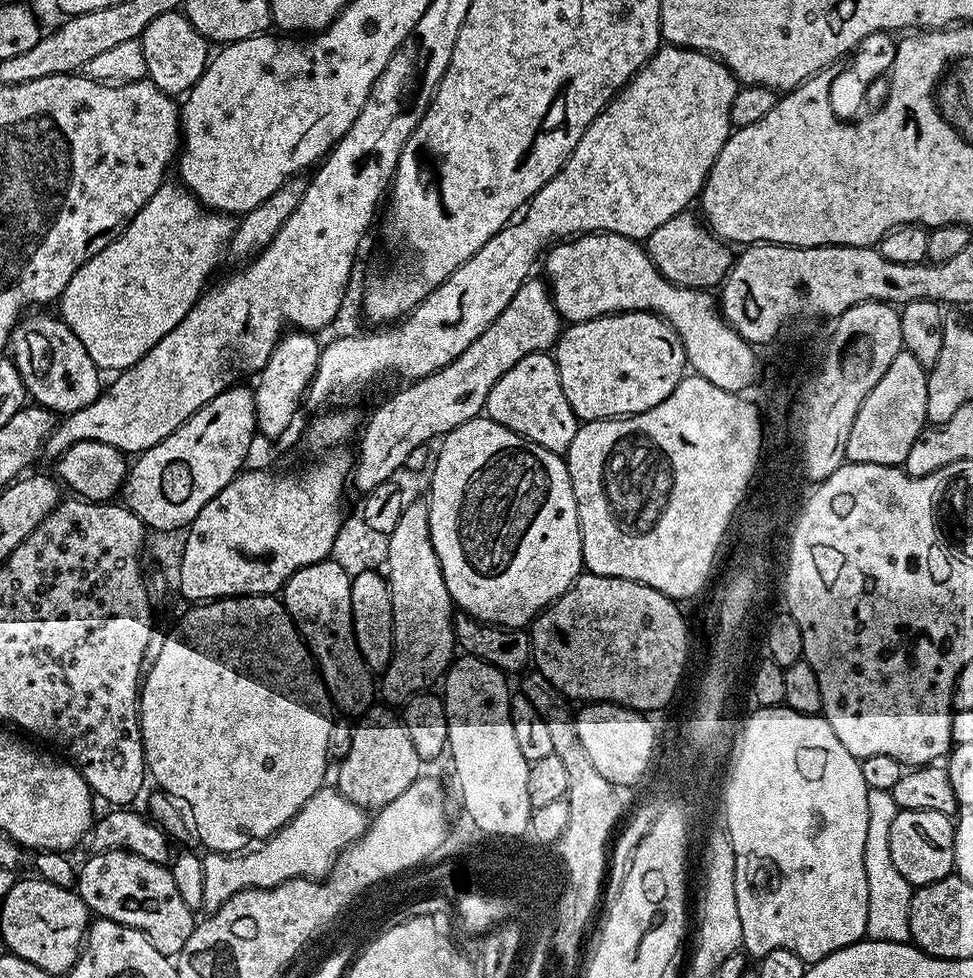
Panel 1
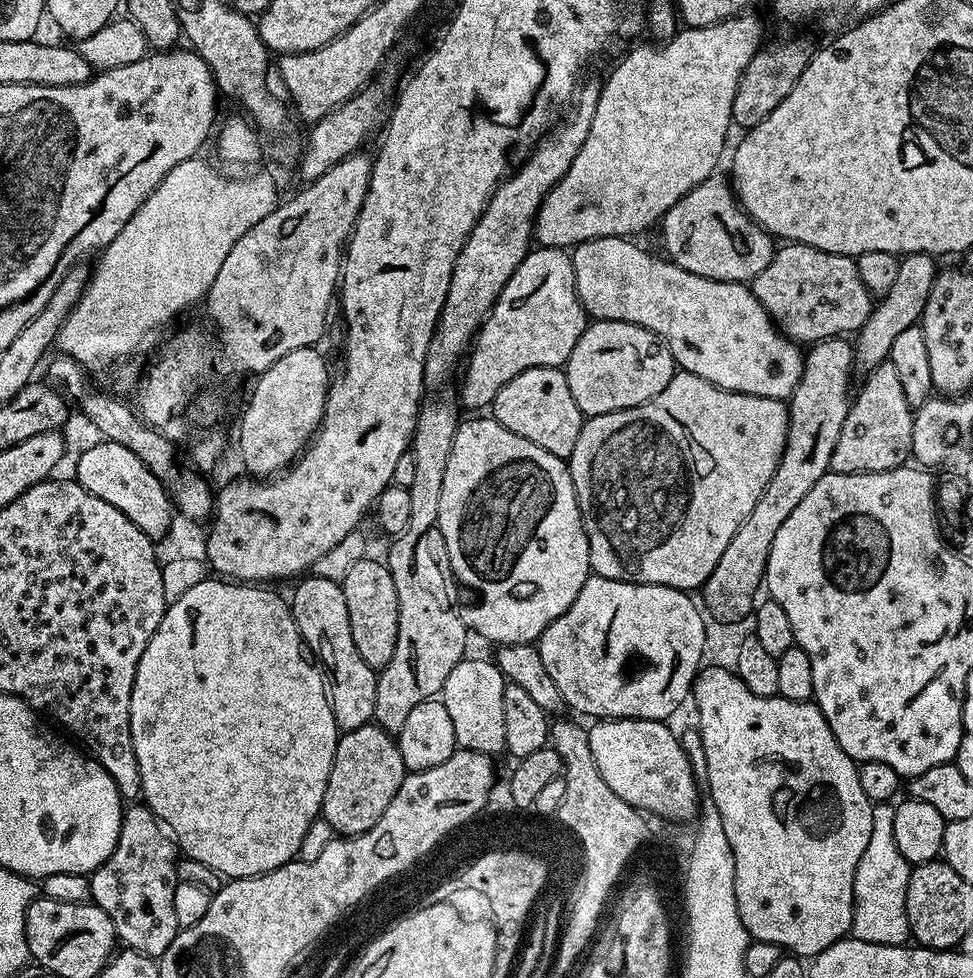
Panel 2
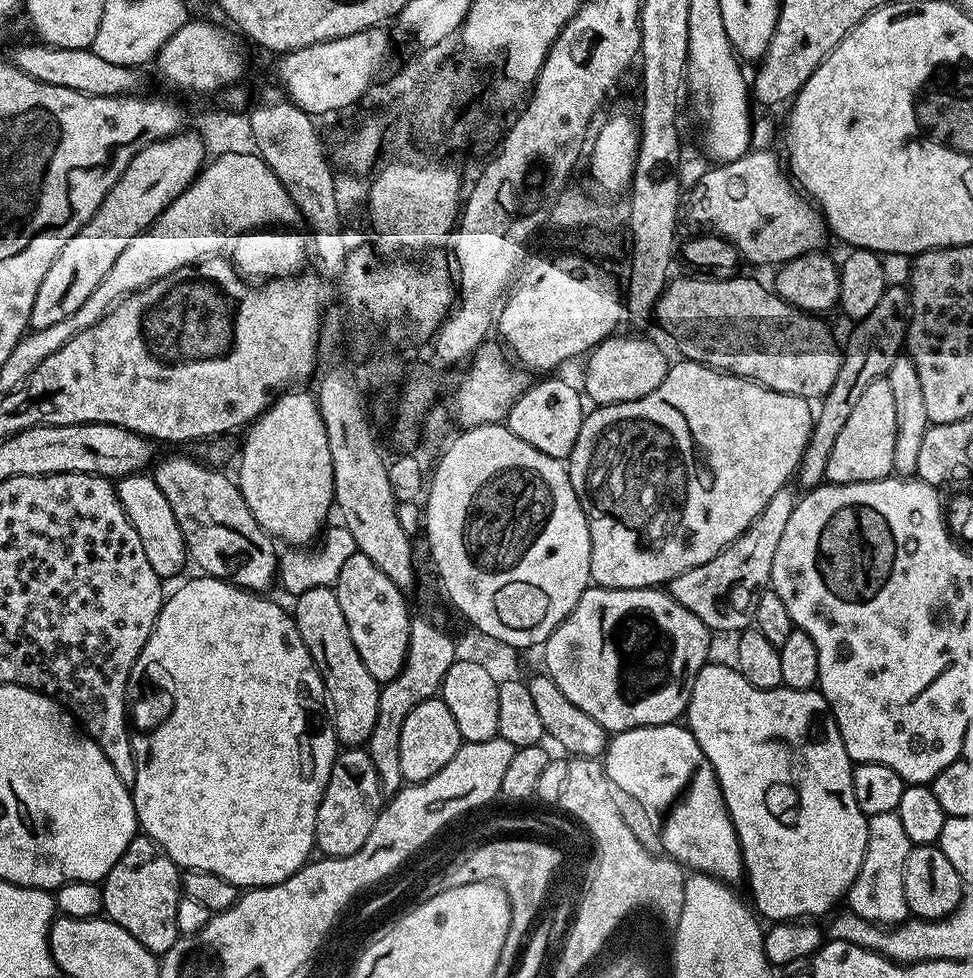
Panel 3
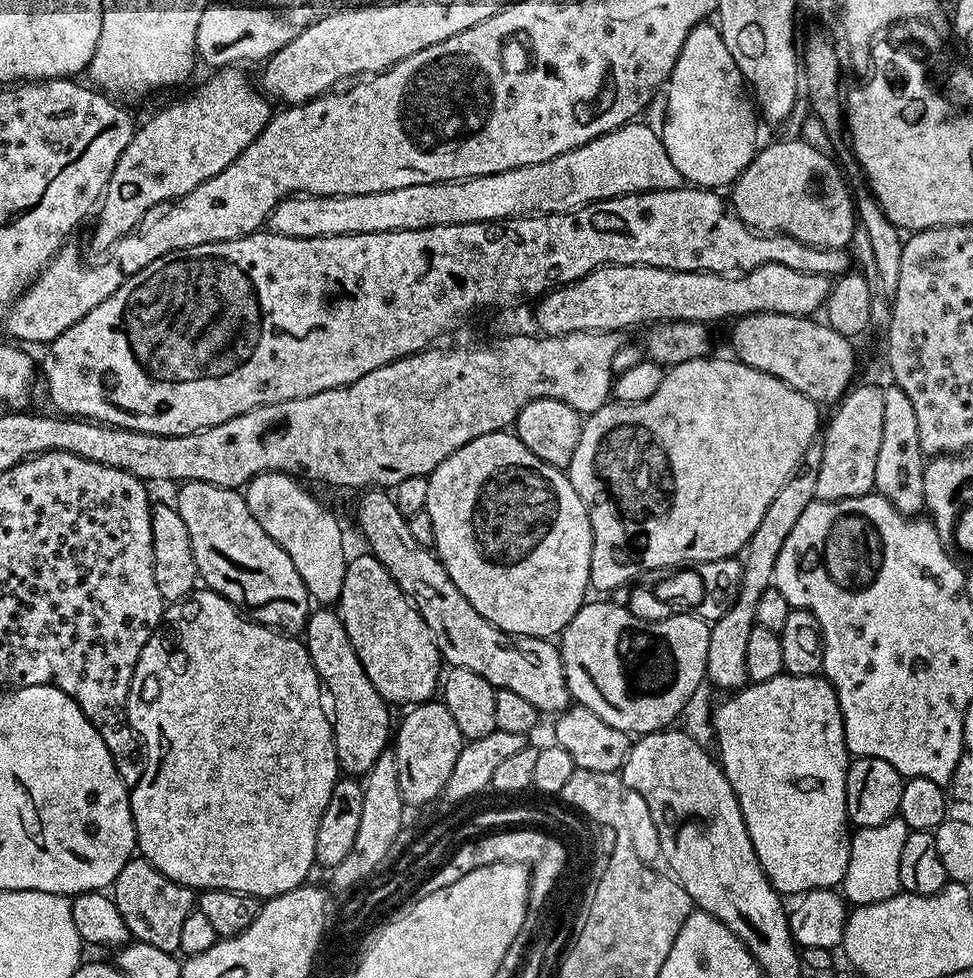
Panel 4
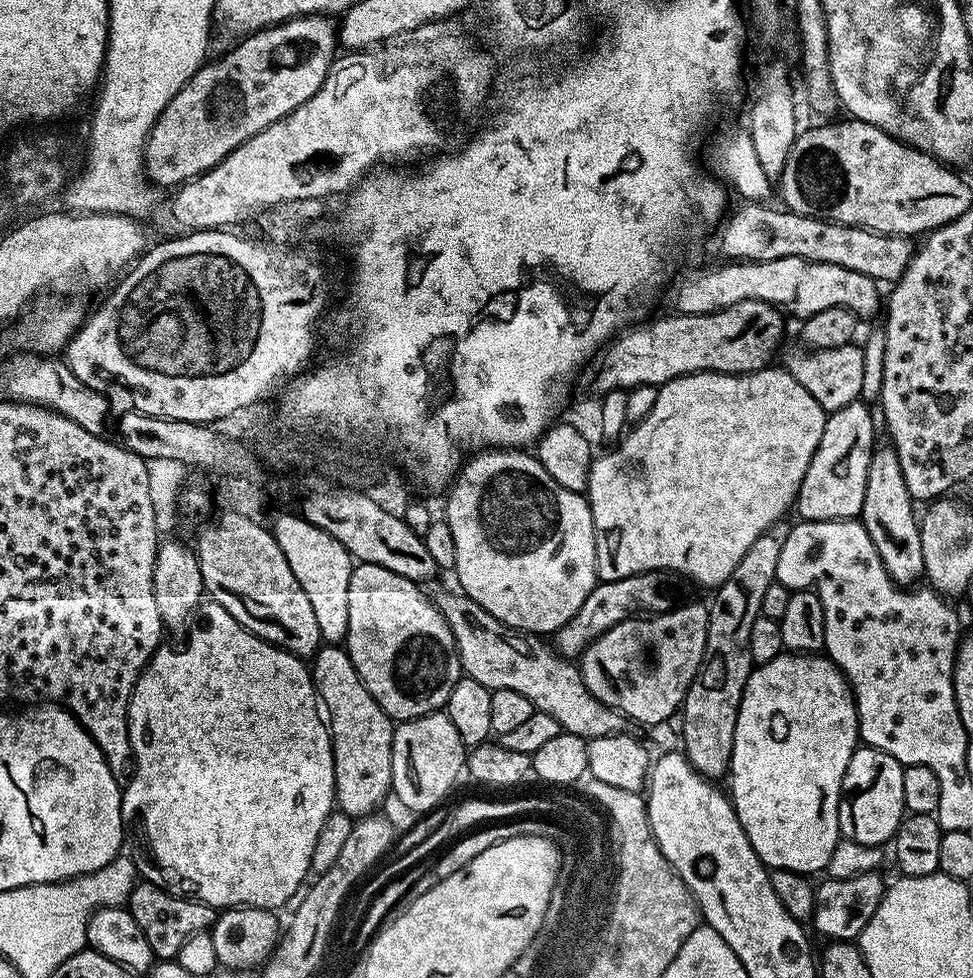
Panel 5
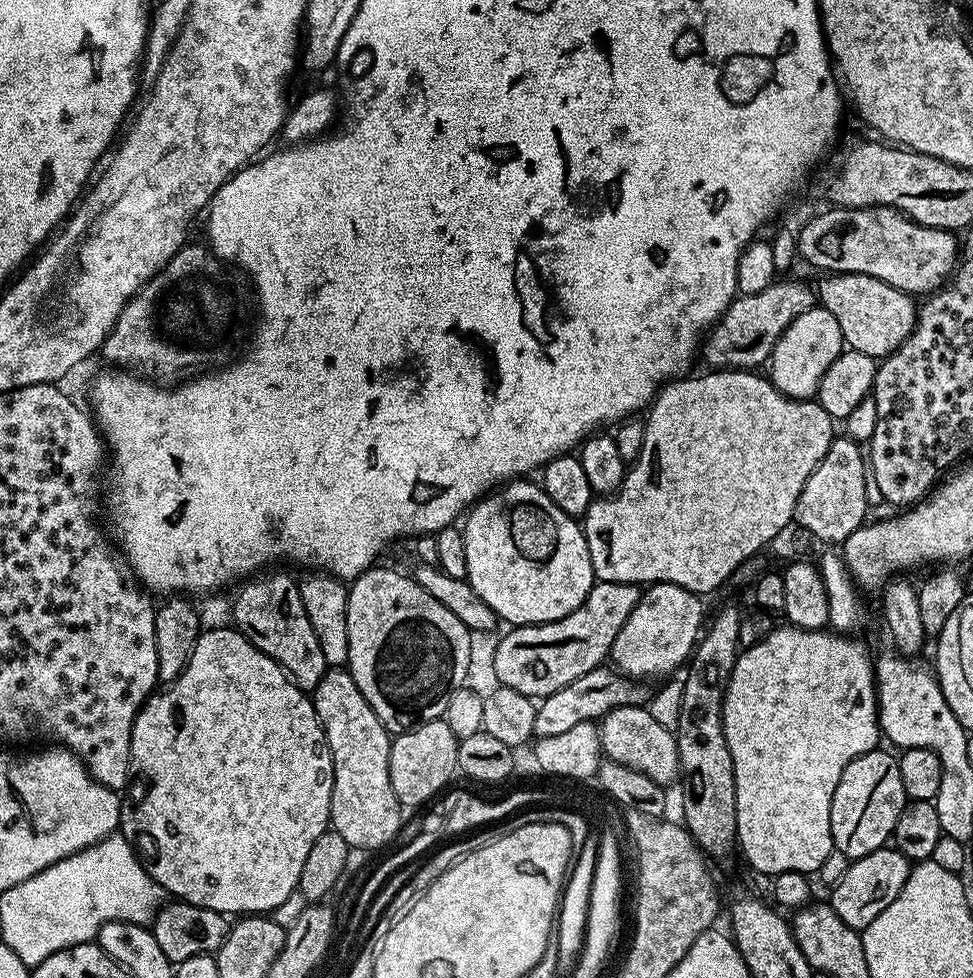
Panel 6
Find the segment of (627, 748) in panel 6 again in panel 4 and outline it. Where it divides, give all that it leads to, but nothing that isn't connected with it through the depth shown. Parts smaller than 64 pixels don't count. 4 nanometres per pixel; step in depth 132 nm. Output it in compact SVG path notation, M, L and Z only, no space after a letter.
M364 490L357 496L360 497L356 500L356 524L360 527L365 542L368 543L367 551L375 556L378 562L382 562L382 566L390 574L390 578L394 578L402 594L406 594L406 598L412 601L418 614L422 614L426 626L430 626L430 634L434 634L434 642L440 651L441 661L445 665L470 670L486 678L486 682L490 682L490 686L494 689L514 690L514 694L526 698L526 702L530 702L530 706L534 706L537 713L565 712L570 707L570 697L559 647L551 639L507 632L482 618L482 614L478 614L478 610L470 606L462 590L454 586L450 574L446 574L446 566L435 551L432 548L421 548L414 534L410 534L408 517L402 514L402 510L398 510L395 499L387 491Z

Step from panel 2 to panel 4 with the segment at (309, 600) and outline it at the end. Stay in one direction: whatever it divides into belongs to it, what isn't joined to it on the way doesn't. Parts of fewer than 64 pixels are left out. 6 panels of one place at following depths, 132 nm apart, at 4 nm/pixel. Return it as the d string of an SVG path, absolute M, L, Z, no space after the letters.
M328 606L309 611L308 625L304 627L302 639L310 654L310 662L320 675L323 691L330 701L332 737L339 771L352 778L363 778L370 766L378 762L378 754L390 747L393 739L394 720L392 724L388 717L390 705L381 698L378 690L374 690L374 682L366 678L366 670L362 670L362 662L358 662L358 654L354 654L350 634L346 634L346 626L339 611Z

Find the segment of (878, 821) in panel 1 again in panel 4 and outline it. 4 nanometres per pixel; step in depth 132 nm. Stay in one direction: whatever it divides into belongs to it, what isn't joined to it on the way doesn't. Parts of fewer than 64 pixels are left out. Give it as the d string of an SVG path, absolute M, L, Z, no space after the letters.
M898 814L887 820L882 826L862 828L853 831L850 836L850 862L842 885L842 895L849 905L859 906L886 902L900 891L900 867L902 866L902 846L910 829Z

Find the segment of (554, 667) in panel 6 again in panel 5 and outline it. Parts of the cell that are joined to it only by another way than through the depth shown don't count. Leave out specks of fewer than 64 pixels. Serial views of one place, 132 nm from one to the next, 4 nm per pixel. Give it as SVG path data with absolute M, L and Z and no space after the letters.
M644 572L641 576L597 583L592 593L586 598L586 602L582 602L575 618L567 620L561 628L556 629L554 633L555 651L565 658L579 657L603 632L610 630L615 624L621 624L637 614L671 612L680 601L685 599L684 584L686 585L685 577L670 572L659 574Z

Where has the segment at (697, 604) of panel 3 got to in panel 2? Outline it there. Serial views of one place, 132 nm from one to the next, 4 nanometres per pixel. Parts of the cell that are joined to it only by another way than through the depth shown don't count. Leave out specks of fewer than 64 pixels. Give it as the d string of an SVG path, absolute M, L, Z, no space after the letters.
M847 339L820 340L807 349L804 369L798 386L793 390L788 405L788 437L782 458L762 490L762 498L754 502L754 510L746 514L742 526L730 538L730 546L722 550L718 566L702 585L708 613L722 623L741 623L753 613L754 594L764 584L764 571L770 558L770 546L774 546L774 534L782 530L782 522L794 514L794 506L814 490L814 482L822 478L832 467L834 446L838 446L838 434L842 434L842 422L846 422L852 372L854 373L854 348Z

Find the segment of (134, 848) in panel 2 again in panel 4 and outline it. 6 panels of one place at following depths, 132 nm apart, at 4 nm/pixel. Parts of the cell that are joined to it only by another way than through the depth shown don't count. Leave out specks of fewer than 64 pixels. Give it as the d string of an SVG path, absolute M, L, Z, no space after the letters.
M133 858L122 866L118 878L112 883L110 895L133 941L158 946L158 950L173 954L180 952L182 925L198 904L198 896L193 889L166 878L166 874L159 872L149 860Z

